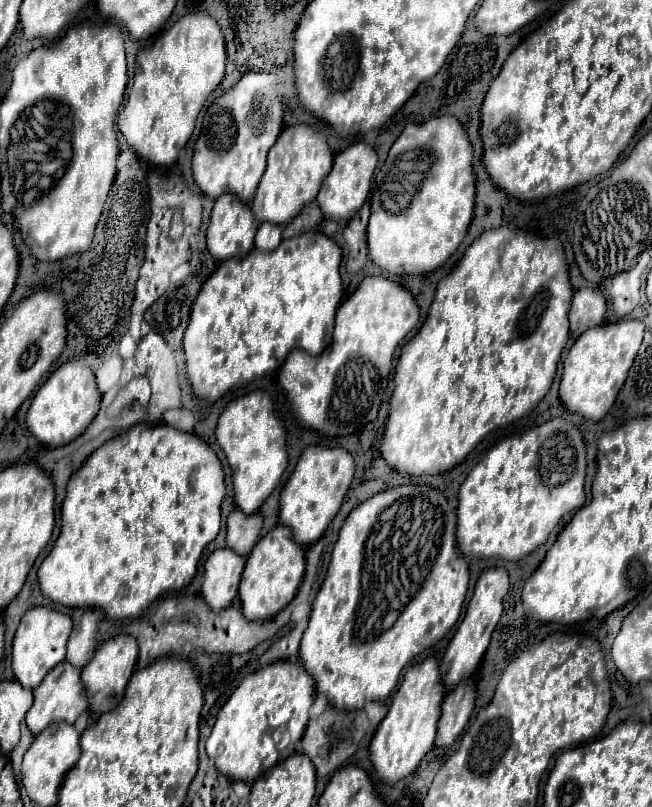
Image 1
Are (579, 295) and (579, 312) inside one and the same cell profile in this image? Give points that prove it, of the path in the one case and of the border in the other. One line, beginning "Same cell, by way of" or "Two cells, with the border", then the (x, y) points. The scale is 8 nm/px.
Same cell, by way of (580, 304)

